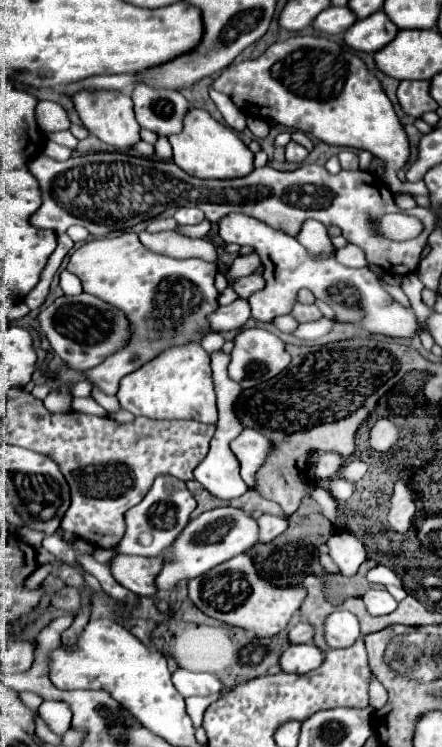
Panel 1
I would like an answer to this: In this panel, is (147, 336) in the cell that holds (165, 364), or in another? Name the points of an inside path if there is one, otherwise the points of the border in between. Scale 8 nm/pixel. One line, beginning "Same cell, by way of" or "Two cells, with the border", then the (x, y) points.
Two cells, with the border (116, 395), (120, 381), (125, 376), (136, 372), (141, 366), (148, 364), (151, 360), (157, 359), (161, 352), (168, 351), (172, 347), (200, 343)

